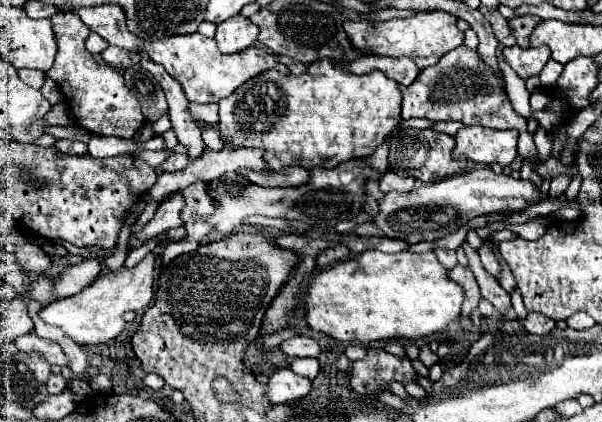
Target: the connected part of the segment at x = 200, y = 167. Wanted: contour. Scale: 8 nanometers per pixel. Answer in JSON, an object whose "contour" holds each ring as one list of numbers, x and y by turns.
{"contour":[[225,145,221,151,211,151,211,149,205,149,201,157,197,159,189,159,187,167,183,171,177,171,177,173,161,173,157,183,153,185,153,189,149,189,149,195,155,199,155,201,163,201,163,197,171,195,173,191,183,191,185,187,193,185,195,181,215,181,219,179,221,175,229,173,229,171,239,171,243,167,247,169,253,169,253,171,265,171,267,165,265,165,265,159,263,159,263,149,249,149,249,147,233,147,233,145]]}

